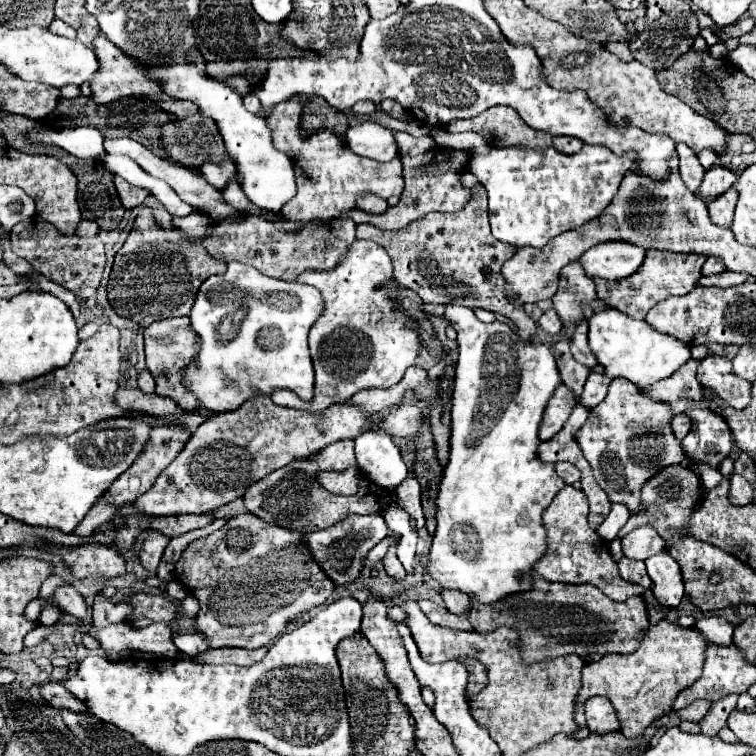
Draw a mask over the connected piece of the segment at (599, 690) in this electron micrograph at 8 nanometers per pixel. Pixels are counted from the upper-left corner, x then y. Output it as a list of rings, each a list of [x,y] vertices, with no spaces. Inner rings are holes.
[[[668,620],[648,628],[640,648],[634,654],[608,654],[582,668],[582,688],[575,699],[574,720],[579,728],[587,725],[584,704],[590,696],[608,696],[620,718],[620,732],[626,738],[638,738],[656,718],[668,714],[674,698],[690,688],[702,676],[706,638],[694,628],[680,628]]]

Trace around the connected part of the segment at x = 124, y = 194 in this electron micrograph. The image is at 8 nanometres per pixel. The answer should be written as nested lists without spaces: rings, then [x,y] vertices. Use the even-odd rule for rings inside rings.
[[[114,176],[114,184],[116,184],[118,196],[122,200],[122,206],[126,210],[132,210],[134,206],[140,206],[150,196],[150,190],[144,190],[140,186],[132,186],[124,178],[118,178],[118,176]]]

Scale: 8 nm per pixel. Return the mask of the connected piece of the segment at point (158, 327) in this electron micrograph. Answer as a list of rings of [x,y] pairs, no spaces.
[[[166,318],[154,322],[150,328],[144,330],[144,346],[146,346],[146,366],[150,374],[156,380],[156,394],[172,398],[182,410],[196,410],[198,400],[190,390],[186,390],[186,384],[182,382],[182,370],[194,360],[194,354],[198,354],[198,334],[194,334],[190,320],[184,318]]]

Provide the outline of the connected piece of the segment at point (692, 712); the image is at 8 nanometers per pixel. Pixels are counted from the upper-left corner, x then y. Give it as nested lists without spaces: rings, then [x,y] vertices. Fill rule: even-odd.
[[[698,700],[698,702],[692,702],[690,706],[682,708],[678,714],[682,720],[690,720],[690,722],[700,722],[706,714],[706,710],[710,710],[710,702],[706,700]]]

